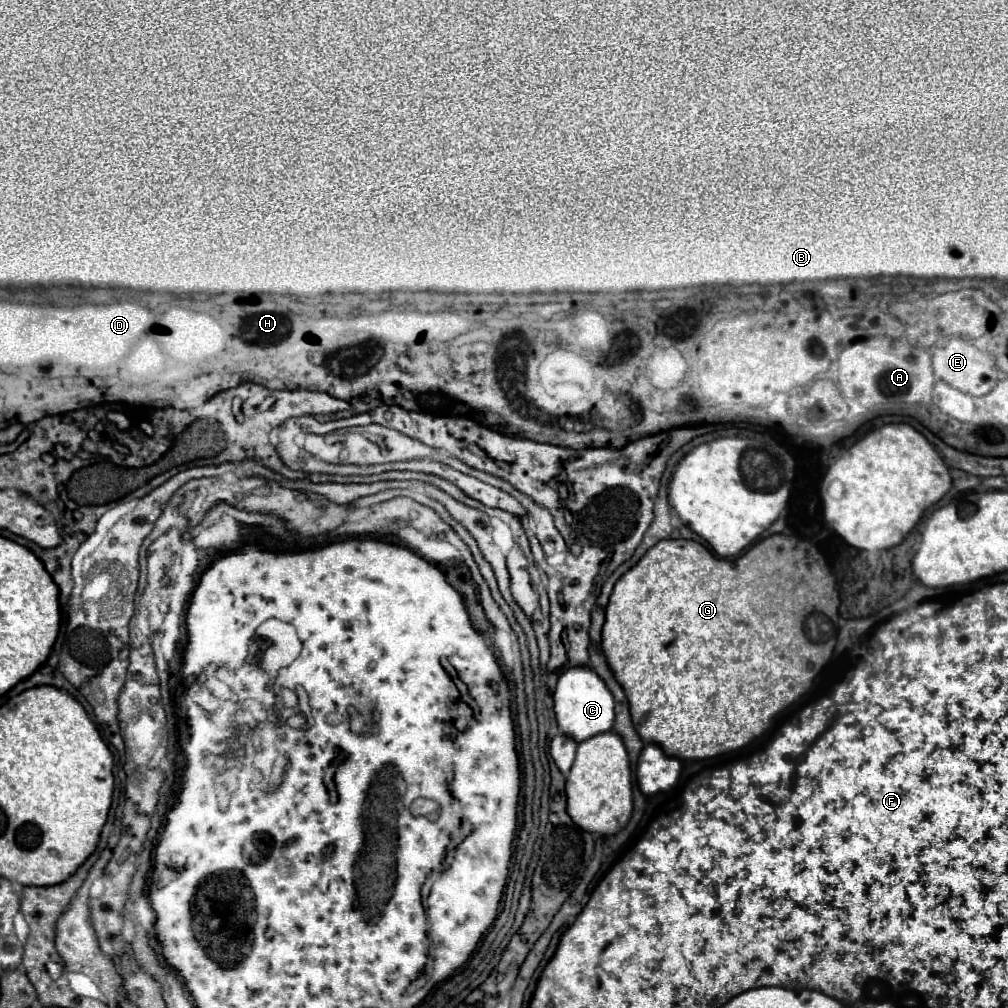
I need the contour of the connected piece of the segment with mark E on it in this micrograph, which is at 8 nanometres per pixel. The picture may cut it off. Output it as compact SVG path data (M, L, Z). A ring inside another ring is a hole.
M950 338L944 346L938 346L932 356L932 366L934 366L936 378L944 380L946 384L950 384L970 396L984 396L998 382L998 370L996 370L994 356L978 350L974 344L970 344L968 340L962 340L962 338Z

